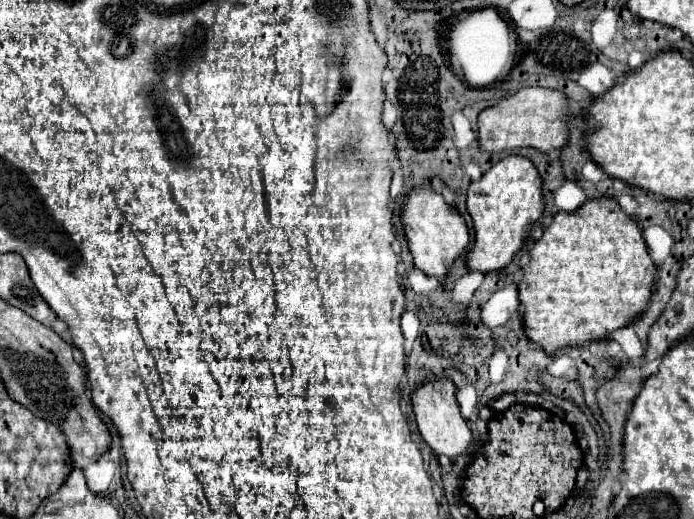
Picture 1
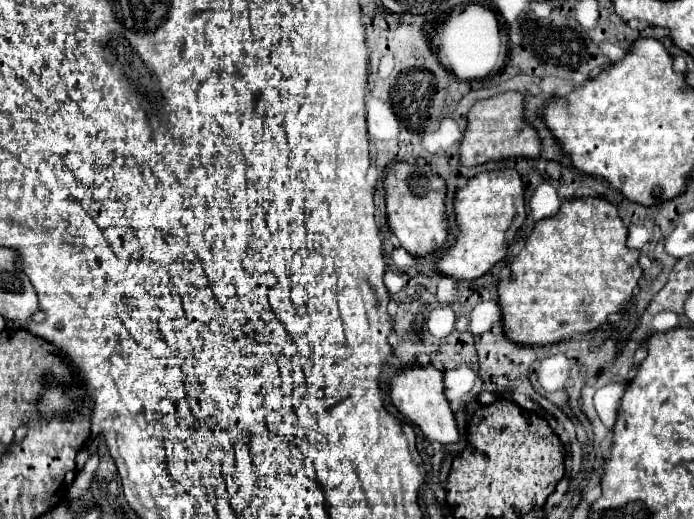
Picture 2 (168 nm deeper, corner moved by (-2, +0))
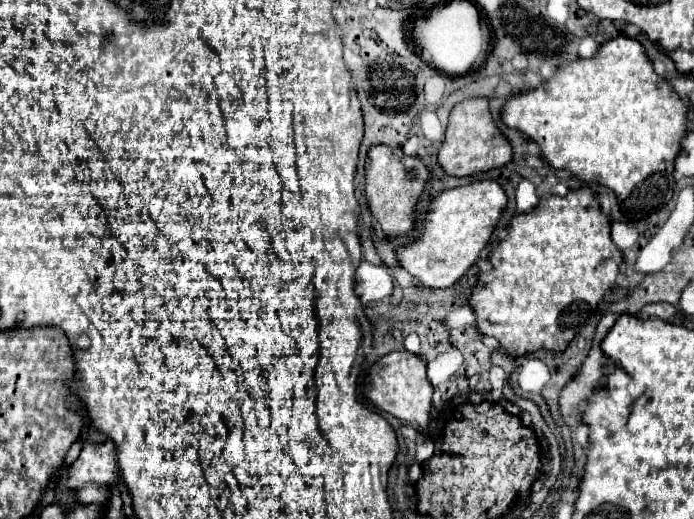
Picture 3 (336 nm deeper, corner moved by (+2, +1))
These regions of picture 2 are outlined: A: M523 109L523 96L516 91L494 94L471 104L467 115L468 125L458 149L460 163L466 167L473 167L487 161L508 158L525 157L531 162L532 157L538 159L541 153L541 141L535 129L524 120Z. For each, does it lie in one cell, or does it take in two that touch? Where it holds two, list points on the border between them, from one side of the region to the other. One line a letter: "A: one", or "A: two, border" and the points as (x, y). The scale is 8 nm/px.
A: one

